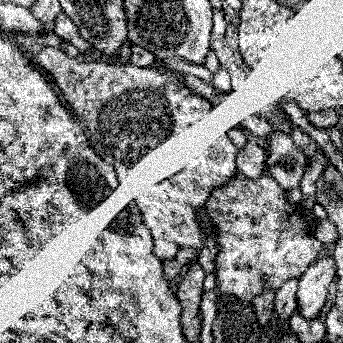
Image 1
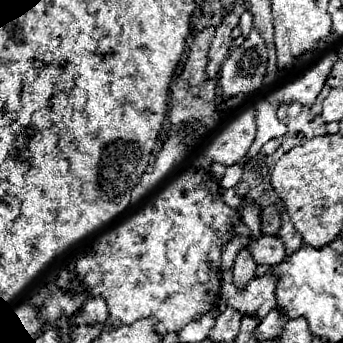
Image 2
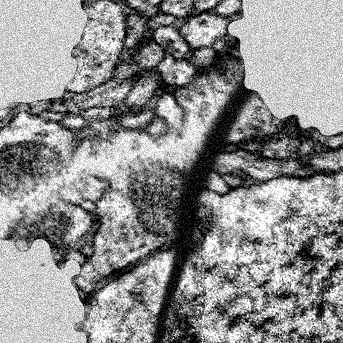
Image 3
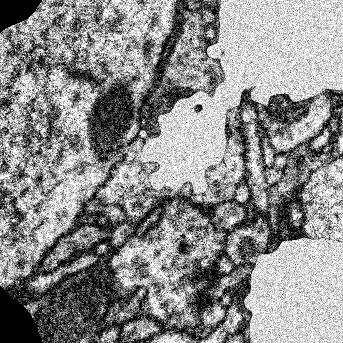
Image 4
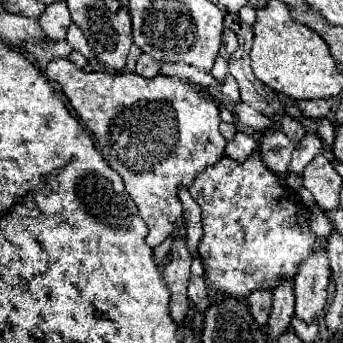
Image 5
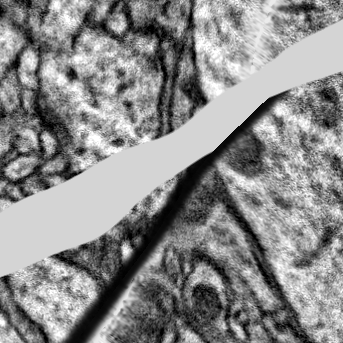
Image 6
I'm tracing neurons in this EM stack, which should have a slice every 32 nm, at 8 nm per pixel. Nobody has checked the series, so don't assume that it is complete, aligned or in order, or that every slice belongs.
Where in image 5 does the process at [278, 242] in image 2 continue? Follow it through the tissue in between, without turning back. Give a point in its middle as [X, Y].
[308, 149]

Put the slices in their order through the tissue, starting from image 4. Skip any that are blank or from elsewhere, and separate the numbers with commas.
4, 1, 5, 3, 6, 2

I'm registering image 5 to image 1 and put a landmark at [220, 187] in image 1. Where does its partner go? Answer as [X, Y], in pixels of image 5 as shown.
[206, 172]

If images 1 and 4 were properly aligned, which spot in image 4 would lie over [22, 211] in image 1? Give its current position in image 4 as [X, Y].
[50, 86]

